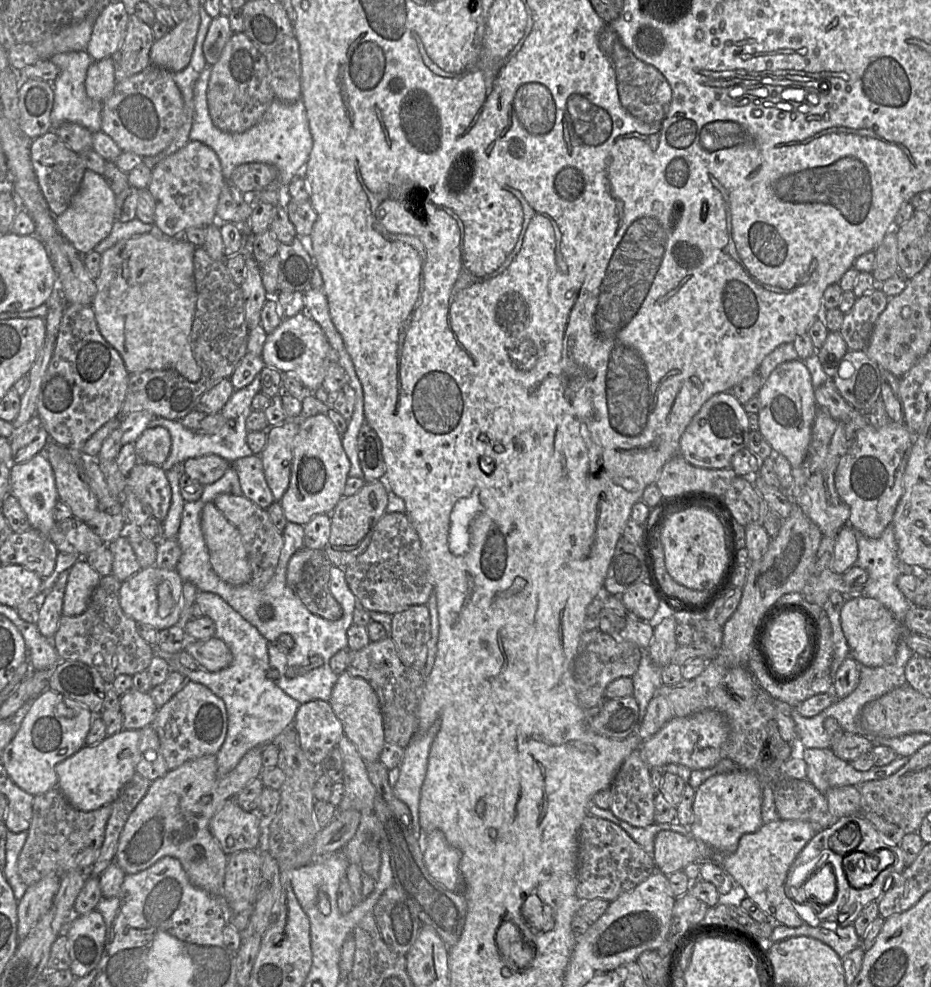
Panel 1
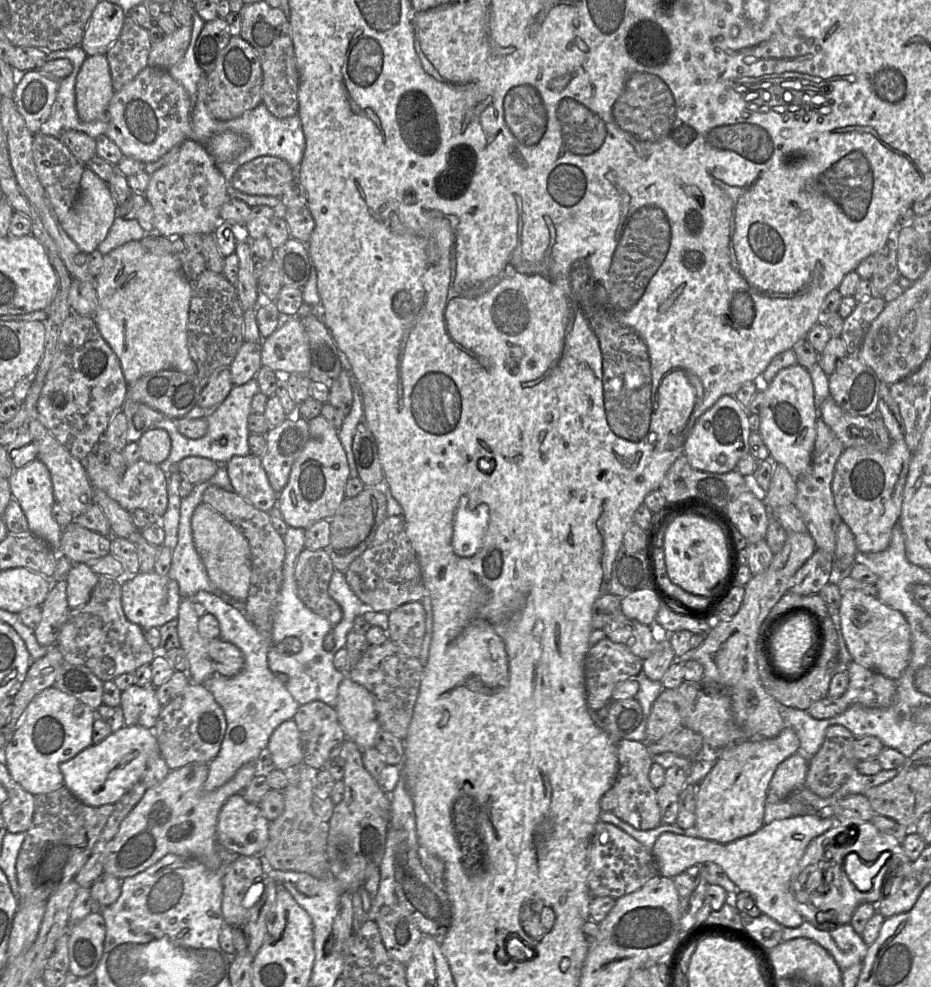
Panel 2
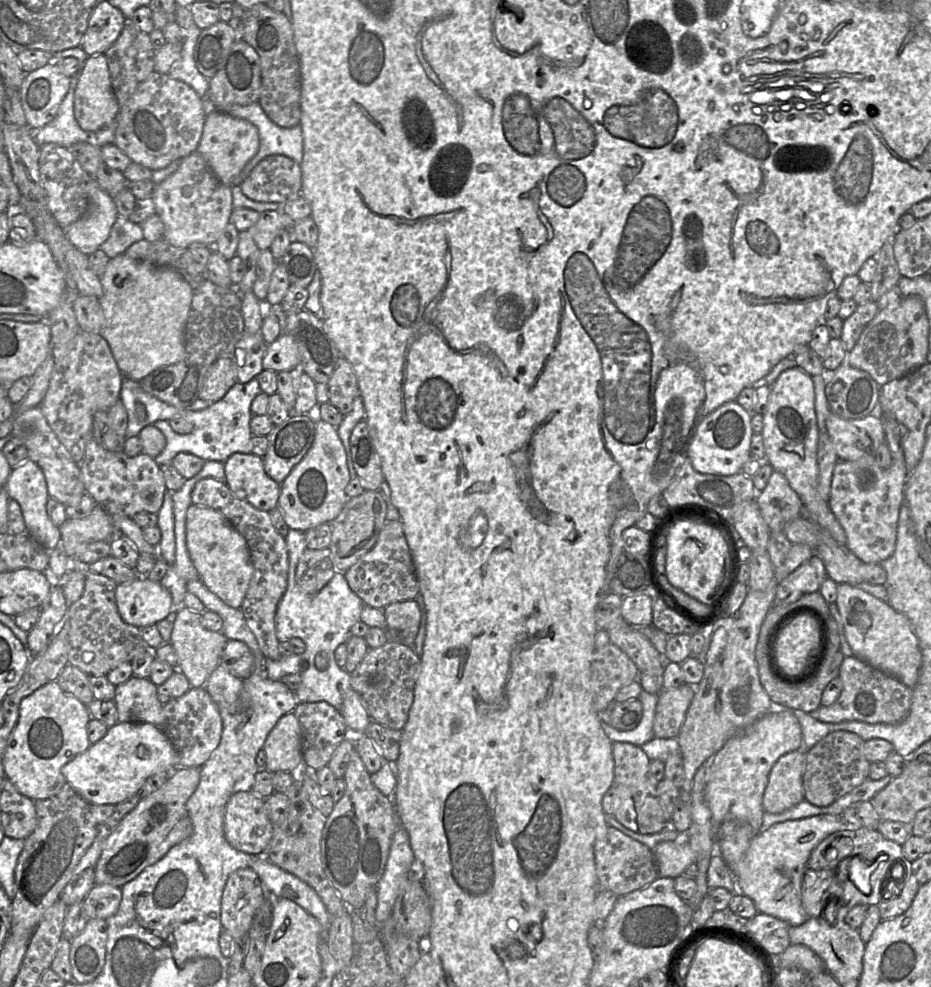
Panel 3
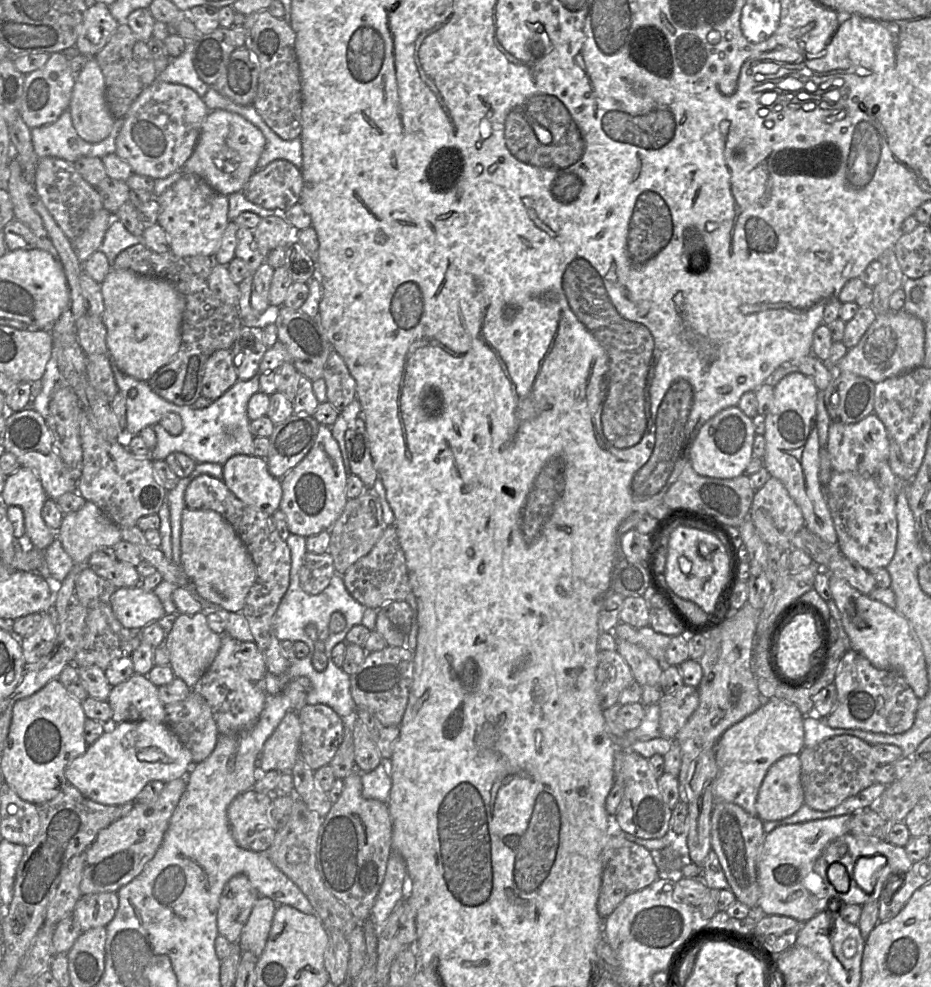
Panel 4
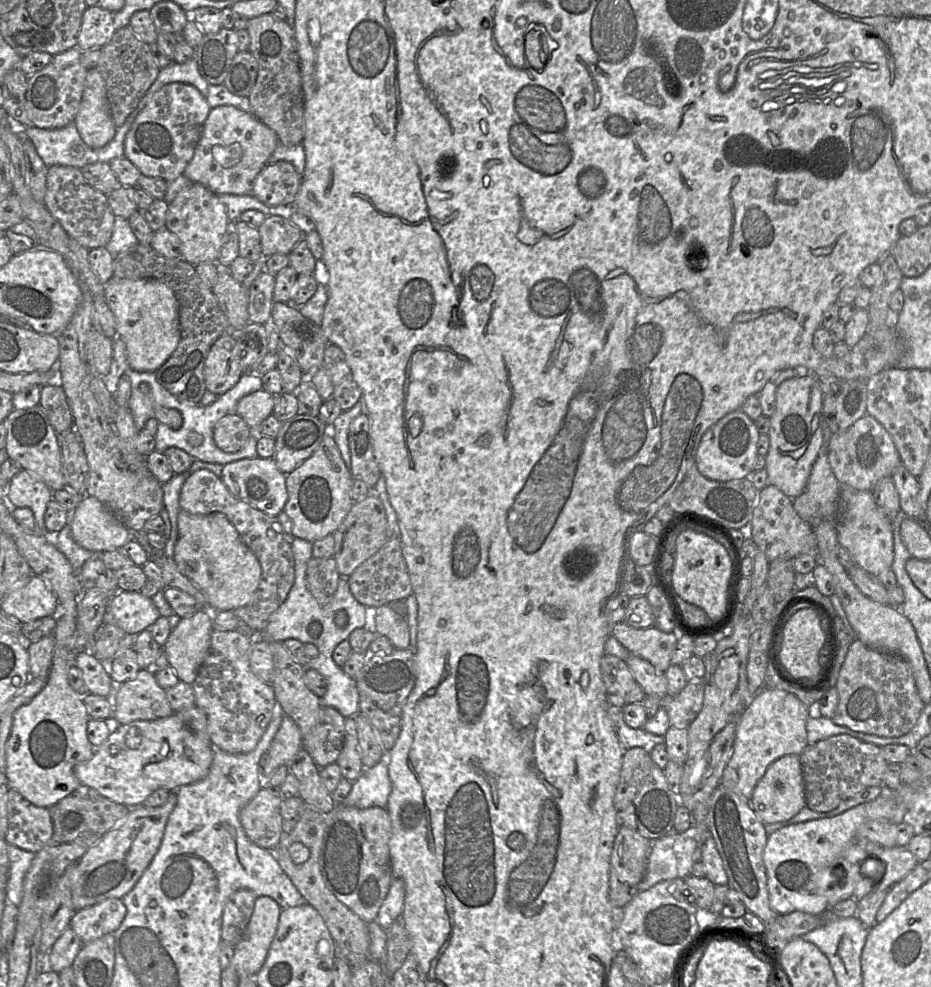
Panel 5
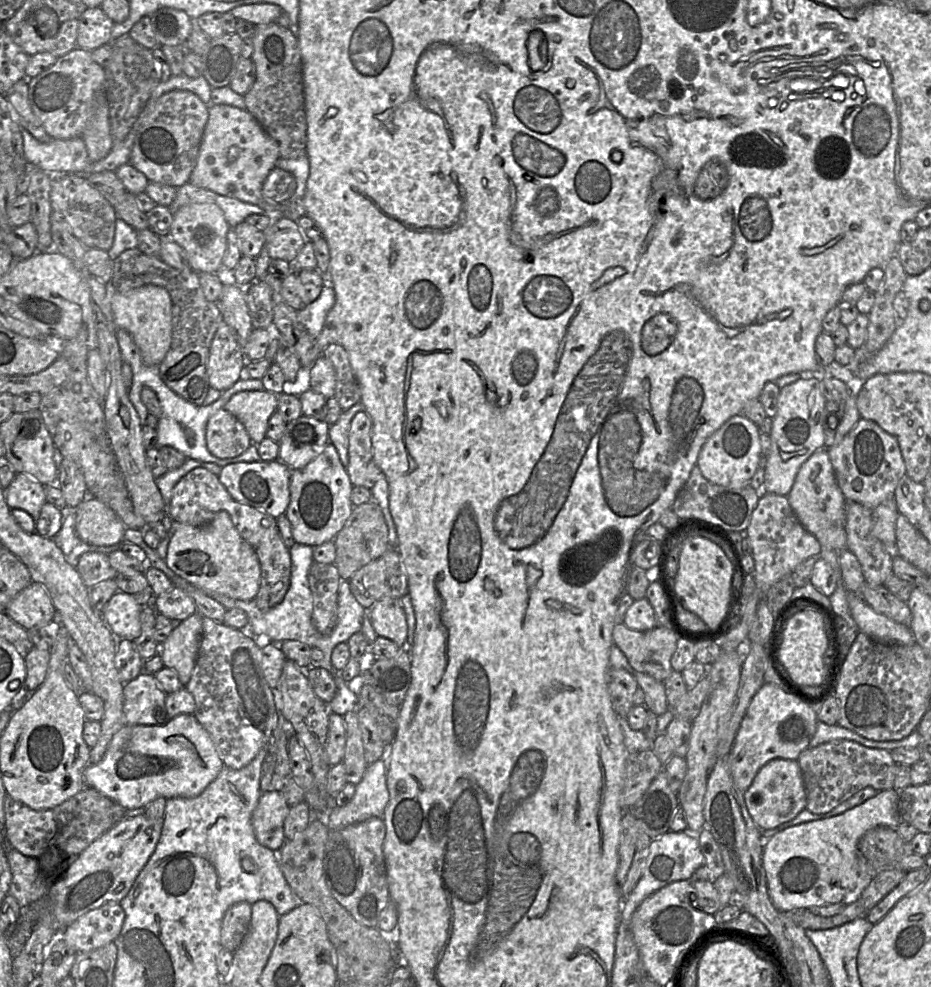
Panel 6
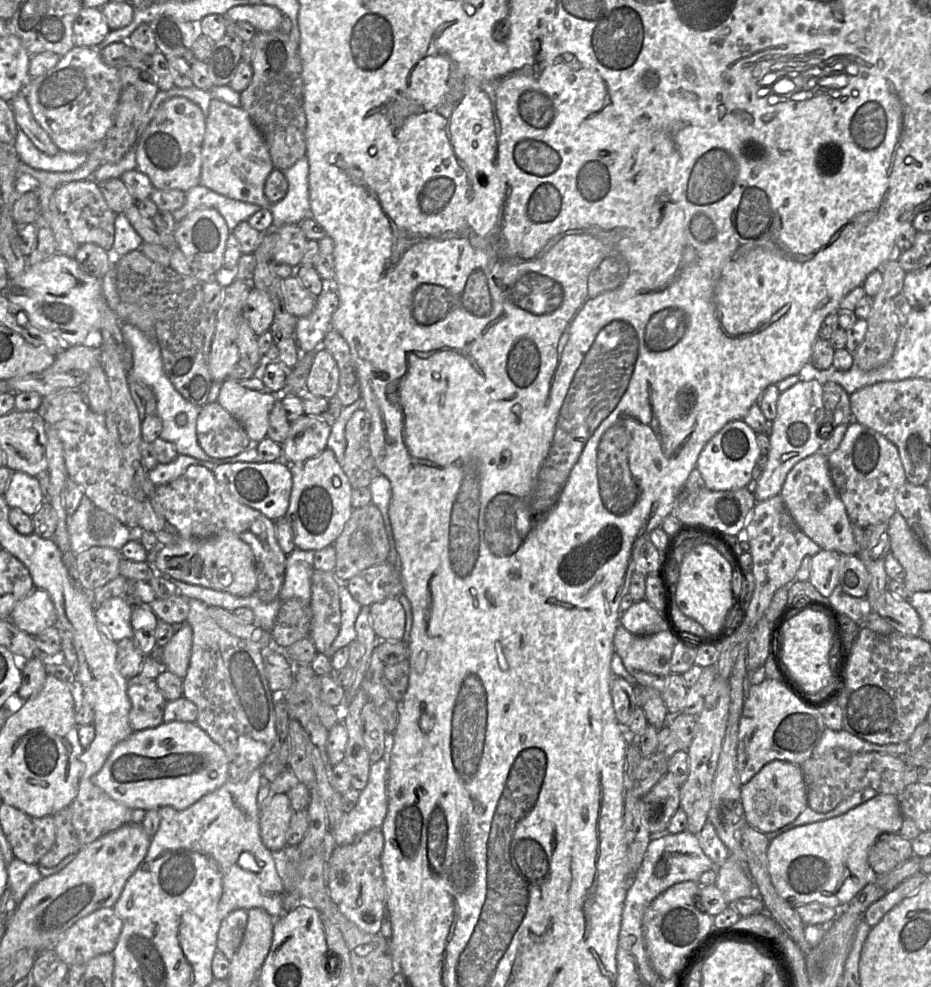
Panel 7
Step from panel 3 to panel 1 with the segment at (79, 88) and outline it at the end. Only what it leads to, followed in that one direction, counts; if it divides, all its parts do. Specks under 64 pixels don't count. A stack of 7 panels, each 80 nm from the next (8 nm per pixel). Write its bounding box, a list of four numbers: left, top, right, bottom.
[85,57,115,102]

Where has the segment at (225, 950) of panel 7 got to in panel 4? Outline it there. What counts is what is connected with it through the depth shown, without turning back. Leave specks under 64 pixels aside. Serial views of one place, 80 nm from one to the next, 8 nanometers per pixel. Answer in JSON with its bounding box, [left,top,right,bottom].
[217,874,260,944]

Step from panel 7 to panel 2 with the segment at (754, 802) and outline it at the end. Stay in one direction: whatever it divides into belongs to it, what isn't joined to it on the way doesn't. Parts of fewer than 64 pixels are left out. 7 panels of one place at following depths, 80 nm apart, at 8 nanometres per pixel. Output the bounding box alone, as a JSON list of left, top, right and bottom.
[767,748,808,802]

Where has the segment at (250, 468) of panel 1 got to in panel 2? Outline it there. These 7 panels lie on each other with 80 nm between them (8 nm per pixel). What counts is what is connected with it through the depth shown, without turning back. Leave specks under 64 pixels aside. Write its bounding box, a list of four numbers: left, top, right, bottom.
[225,453,278,511]

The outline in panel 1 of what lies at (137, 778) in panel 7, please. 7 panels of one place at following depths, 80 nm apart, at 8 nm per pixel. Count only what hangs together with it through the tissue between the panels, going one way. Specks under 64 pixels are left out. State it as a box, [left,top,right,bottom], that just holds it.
[55,729,139,811]

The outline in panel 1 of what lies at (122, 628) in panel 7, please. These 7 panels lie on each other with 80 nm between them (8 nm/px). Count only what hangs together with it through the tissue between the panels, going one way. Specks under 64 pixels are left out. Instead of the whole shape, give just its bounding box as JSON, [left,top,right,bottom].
[120,565,184,630]

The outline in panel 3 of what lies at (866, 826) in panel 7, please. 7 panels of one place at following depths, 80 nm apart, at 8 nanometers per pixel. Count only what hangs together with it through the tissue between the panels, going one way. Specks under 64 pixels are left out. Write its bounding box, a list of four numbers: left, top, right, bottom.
[730,815,841,926]

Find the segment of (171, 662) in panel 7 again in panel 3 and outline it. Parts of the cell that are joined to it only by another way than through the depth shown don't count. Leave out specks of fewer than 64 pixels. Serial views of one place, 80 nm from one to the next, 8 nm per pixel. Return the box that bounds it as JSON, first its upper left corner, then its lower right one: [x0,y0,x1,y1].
[170,607,228,687]

